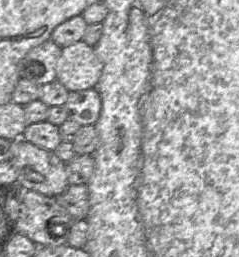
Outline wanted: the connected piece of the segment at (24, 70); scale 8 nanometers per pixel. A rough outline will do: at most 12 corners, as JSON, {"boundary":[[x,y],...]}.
{"boundary":[[52,40],[31,49],[20,77],[55,81],[61,49]]}

